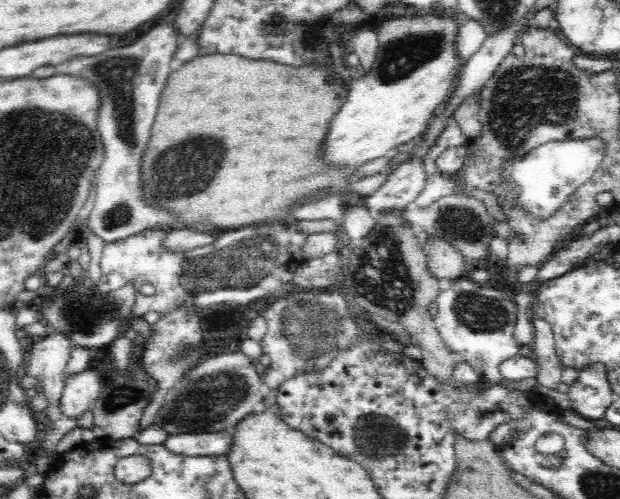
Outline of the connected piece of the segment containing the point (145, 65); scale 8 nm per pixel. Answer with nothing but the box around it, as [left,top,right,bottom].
[57,25,178,245]

